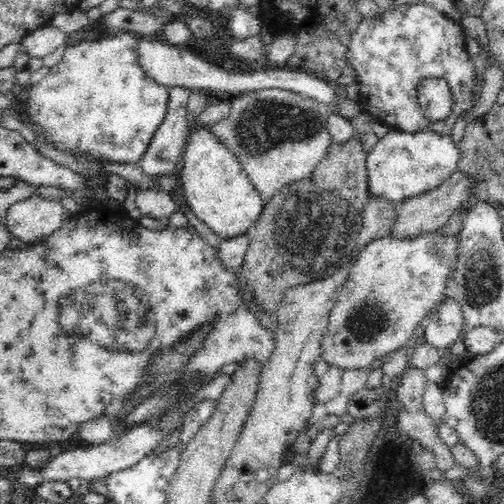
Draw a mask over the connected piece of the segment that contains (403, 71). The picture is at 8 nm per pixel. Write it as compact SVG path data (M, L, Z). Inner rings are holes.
M423 1L398 6L394 10L384 10L380 14L380 18L364 16L349 40L347 58L348 64L356 71L356 82L359 86L358 101L363 106L363 110L368 112L375 121L383 123L390 129L404 132L428 130L440 134L450 134L456 120L474 104L476 70L474 69L474 60L466 51L462 27L454 19L448 18ZM432 77L446 79L448 87L452 89L452 102L455 105L452 106L450 116L444 120L431 121L426 118L420 111L416 98L420 83Z

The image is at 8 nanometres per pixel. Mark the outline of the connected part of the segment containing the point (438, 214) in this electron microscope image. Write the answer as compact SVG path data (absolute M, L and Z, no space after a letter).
M457 170L448 177L448 180L440 184L440 186L398 204L396 220L391 230L387 233L396 238L412 238L414 236L420 236L424 232L440 230L448 224L450 216L458 212L457 210L460 206L462 208L463 202L468 200L469 203L473 203L476 200L473 190L473 178Z

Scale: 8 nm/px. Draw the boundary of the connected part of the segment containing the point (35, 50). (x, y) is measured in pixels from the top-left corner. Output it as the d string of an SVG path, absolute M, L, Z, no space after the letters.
M50 24L35 30L21 42L21 50L30 58L44 59L68 43L67 34Z

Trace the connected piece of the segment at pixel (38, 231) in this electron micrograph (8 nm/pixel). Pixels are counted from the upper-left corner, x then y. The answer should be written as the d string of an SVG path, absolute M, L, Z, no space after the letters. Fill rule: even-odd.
M34 195L13 204L7 212L4 225L13 238L22 244L38 242L56 232L69 220L68 211L60 200L49 200Z

